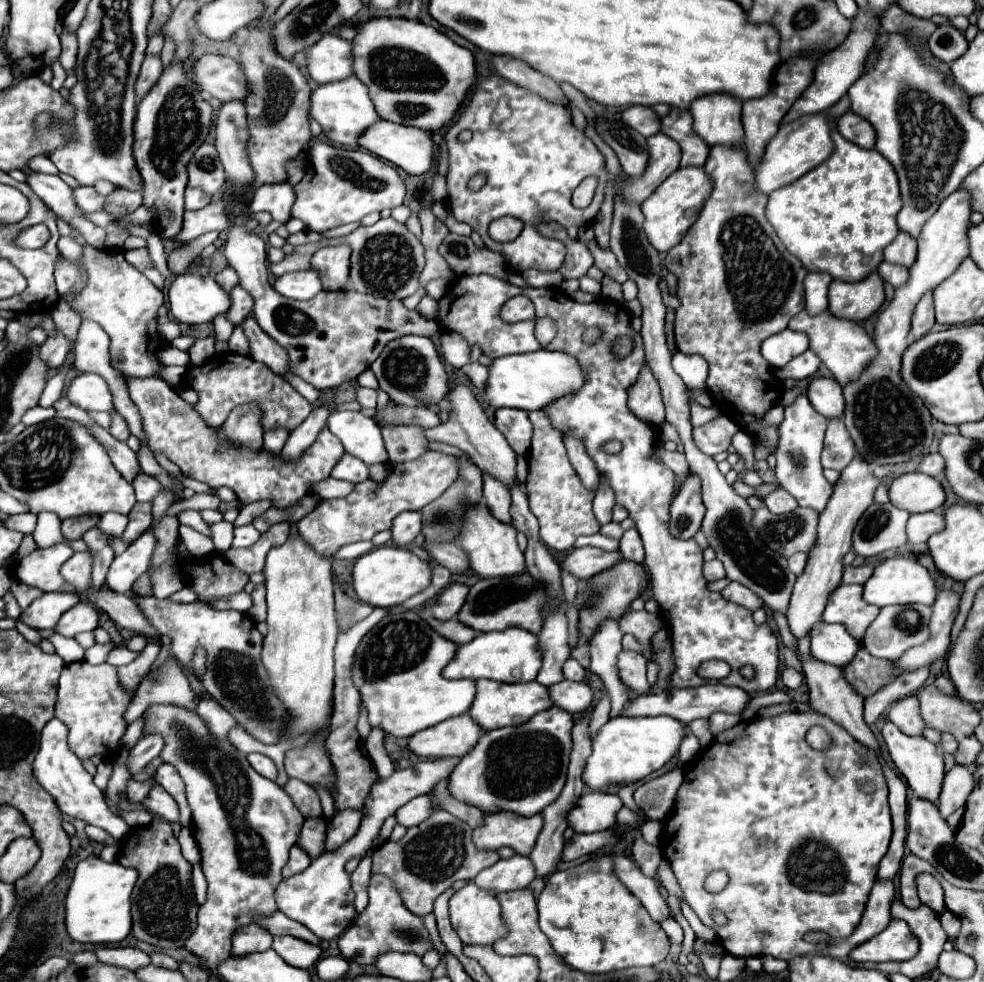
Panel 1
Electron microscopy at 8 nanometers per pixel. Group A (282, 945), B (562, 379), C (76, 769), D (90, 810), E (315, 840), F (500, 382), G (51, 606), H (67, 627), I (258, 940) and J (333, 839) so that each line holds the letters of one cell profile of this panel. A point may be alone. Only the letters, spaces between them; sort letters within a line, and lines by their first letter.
A
B F
C D
E
G
H
I
J

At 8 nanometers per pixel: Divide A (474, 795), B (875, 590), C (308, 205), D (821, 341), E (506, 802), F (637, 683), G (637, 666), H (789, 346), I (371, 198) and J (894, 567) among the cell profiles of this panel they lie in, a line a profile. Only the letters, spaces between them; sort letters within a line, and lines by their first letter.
A E
B J
C I
D
F G
H

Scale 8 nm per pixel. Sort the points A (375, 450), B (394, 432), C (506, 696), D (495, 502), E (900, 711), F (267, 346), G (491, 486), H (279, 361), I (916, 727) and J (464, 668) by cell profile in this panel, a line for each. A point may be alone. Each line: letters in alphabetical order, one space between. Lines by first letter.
A
B
C
D G
E I
F H
J

